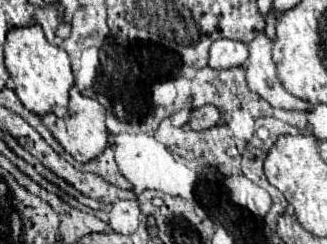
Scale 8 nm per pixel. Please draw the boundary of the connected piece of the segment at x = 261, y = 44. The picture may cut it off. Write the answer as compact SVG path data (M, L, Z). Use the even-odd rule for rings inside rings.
M266 34L256 36L248 44L250 56L246 60L246 82L248 88L262 96L270 106L274 108L286 108L286 110L308 110L310 104L292 96L284 90L282 82L276 76L276 64L272 60L272 42L266 38Z

